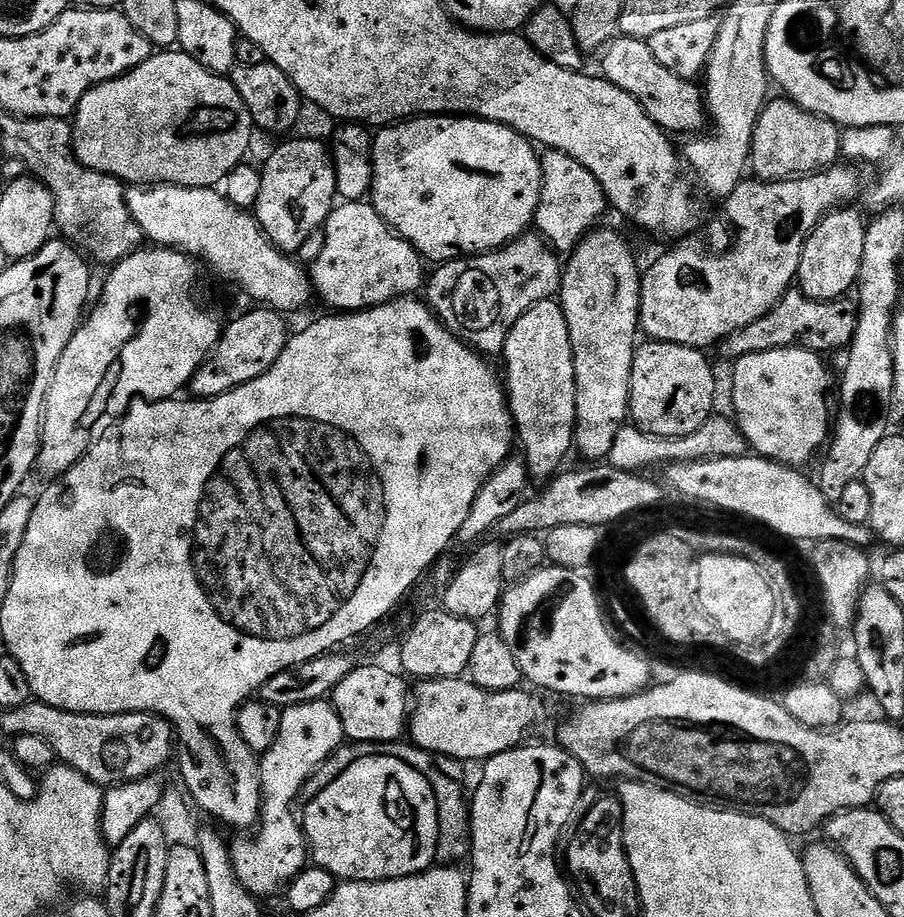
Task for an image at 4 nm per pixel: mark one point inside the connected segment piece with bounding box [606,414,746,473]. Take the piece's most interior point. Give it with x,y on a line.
633,450

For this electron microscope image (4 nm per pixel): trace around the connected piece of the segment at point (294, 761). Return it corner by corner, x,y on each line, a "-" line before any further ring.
327,699
290,706
282,711
282,726
270,750
259,757
260,762
260,819
253,840
240,840
231,845
232,865
242,885
251,896
265,898
275,892
283,893
288,885
305,871
304,863
310,860
308,839
304,836
301,821
292,813
296,795
302,782
334,750
345,743
344,723
336,708

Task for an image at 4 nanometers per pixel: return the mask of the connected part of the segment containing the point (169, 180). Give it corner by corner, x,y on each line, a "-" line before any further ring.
179,50
157,51
142,66
114,78
110,82
95,84
82,98
82,102
76,108
74,117
74,151
76,159
85,168
93,168
113,176
118,181
128,186
151,186
154,184
173,184
174,186
186,186
187,188
216,188
223,185
237,166
245,163
248,147
252,144
252,132
254,125
250,114
246,110
246,102
238,98
238,90
234,90
231,79
227,75
217,74
208,68
203,68
198,61
190,58
185,52

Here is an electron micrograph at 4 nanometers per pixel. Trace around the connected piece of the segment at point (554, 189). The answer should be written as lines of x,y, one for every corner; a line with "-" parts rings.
545,151
540,156
540,165
544,185
534,221
535,231
557,253
571,254
581,240
601,223
600,215
606,209
604,191
602,186
598,186
598,178
594,178
582,162
574,162
570,154

